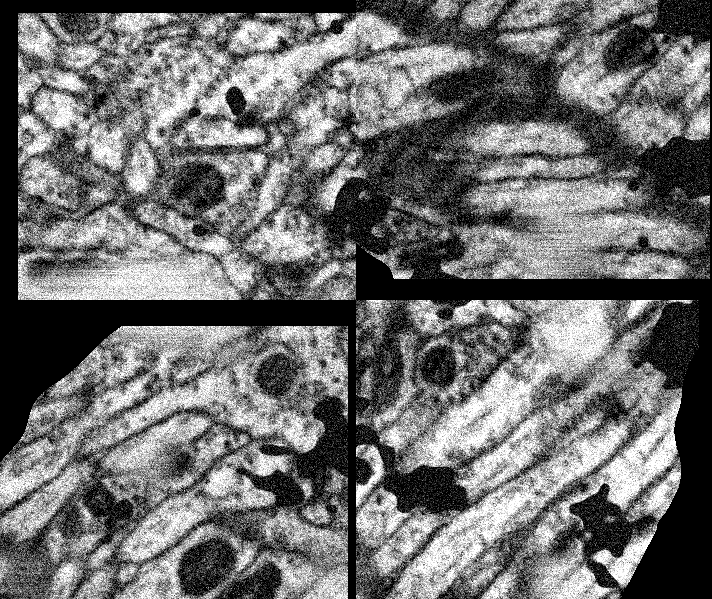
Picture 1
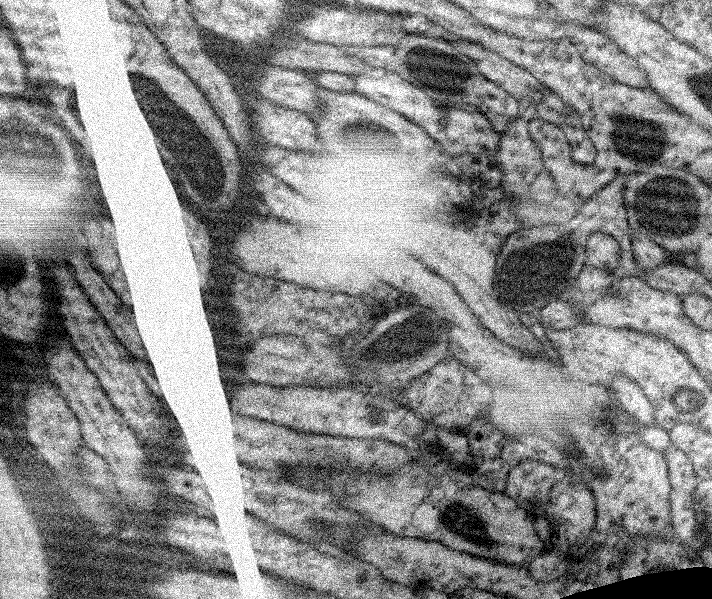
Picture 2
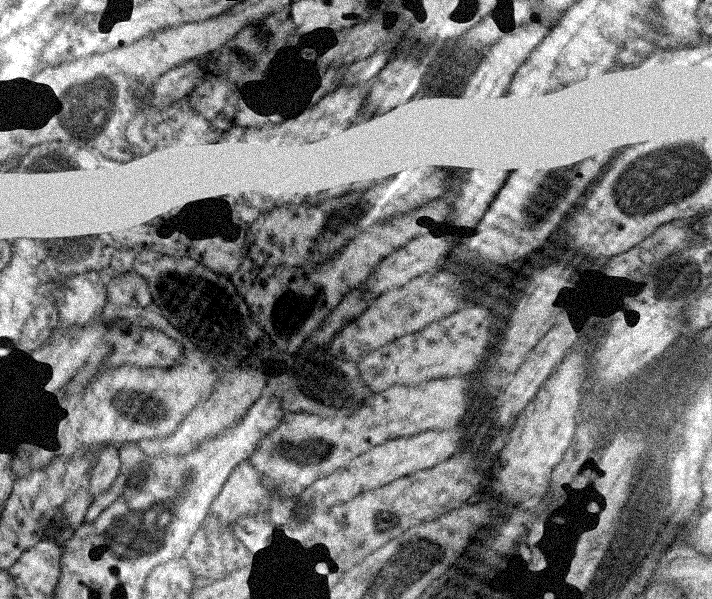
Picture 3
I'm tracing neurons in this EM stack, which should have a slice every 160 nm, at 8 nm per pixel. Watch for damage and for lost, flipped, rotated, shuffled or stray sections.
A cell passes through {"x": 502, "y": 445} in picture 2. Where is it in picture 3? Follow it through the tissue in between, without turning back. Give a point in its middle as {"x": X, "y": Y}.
{"x": 255, "y": 531}

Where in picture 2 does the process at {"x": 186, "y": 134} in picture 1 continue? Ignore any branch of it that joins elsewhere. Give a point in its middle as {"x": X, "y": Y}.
{"x": 630, "y": 397}

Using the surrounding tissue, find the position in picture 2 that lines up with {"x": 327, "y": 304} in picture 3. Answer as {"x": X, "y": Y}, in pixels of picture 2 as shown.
{"x": 419, "y": 263}

